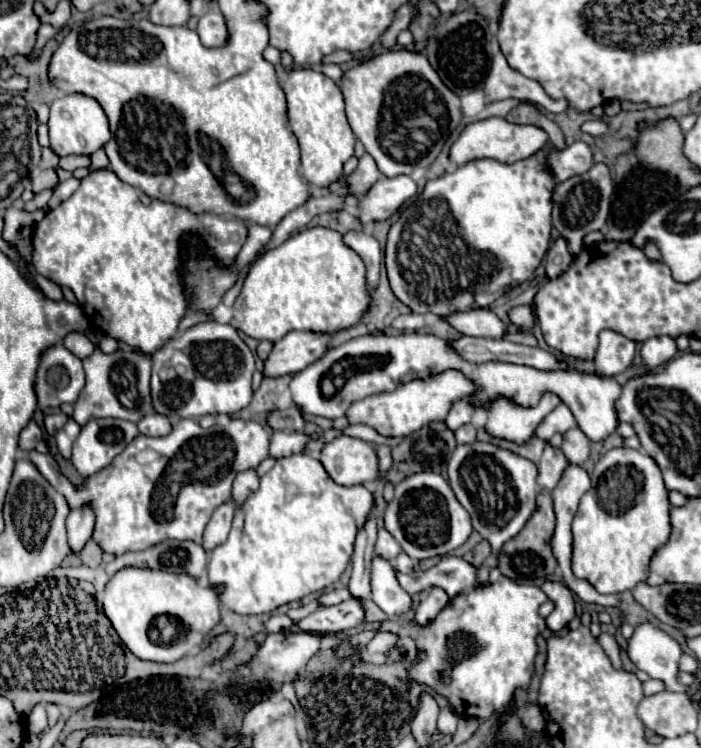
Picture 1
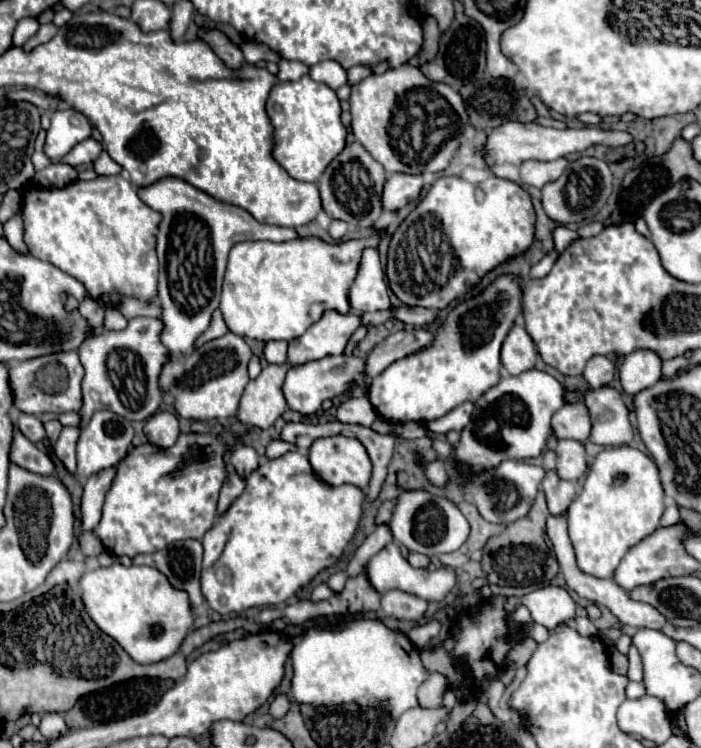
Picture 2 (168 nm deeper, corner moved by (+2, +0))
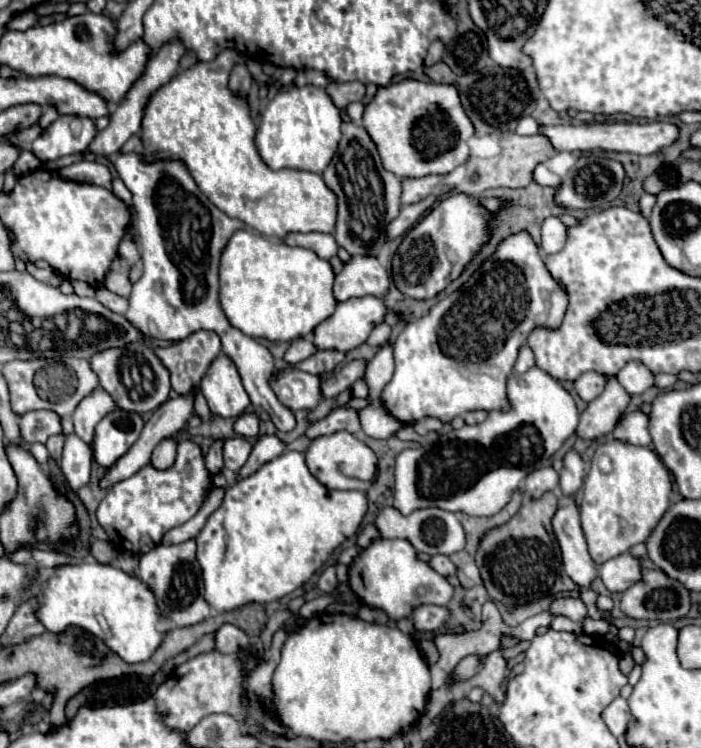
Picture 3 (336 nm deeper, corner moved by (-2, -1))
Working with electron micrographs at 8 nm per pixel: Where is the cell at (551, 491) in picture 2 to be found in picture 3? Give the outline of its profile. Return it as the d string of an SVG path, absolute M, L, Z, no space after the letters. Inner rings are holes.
M561 497L559 509L553 517L553 529L563 551L565 573L579 585L589 587L597 579L597 565L587 553L587 543L579 523L579 511L573 497Z

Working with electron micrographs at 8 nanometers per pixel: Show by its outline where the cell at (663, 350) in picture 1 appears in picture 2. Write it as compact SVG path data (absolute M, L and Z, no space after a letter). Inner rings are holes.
M635 350L625 356L619 368L621 386L627 394L637 394L663 378L661 356L655 350Z

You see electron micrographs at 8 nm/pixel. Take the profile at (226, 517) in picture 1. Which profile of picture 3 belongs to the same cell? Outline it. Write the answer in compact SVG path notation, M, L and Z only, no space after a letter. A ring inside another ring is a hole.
M261 435L253 445L253 451L251 451L247 463L239 471L239 477L247 477L249 473L255 473L263 463L273 461L283 451L285 451L285 443L277 435Z

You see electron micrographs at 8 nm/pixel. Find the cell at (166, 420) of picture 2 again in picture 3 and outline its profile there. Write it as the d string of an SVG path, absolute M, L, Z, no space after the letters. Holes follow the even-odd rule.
M163 439L161 443L157 443L157 447L151 453L151 465L159 471L173 467L175 463L175 455L177 455L177 443L173 439Z

